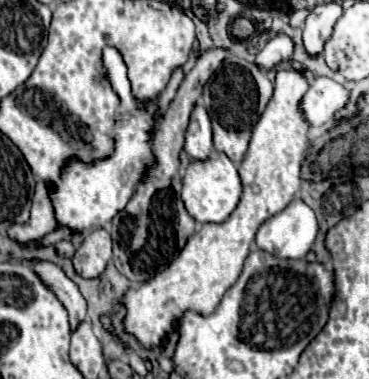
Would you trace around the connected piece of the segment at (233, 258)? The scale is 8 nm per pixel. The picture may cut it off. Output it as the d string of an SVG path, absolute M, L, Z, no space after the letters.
M280 69L276 73L274 95L254 127L250 147L238 167L242 197L234 213L218 225L202 225L168 269L124 295L124 305L128 309L124 321L126 331L136 335L146 349L160 345L164 337L178 327L178 319L186 309L200 315L208 315L216 309L226 289L238 281L258 227L294 199L302 183L300 165L308 149L308 123L300 113L300 99L306 89L308 81L298 71Z

